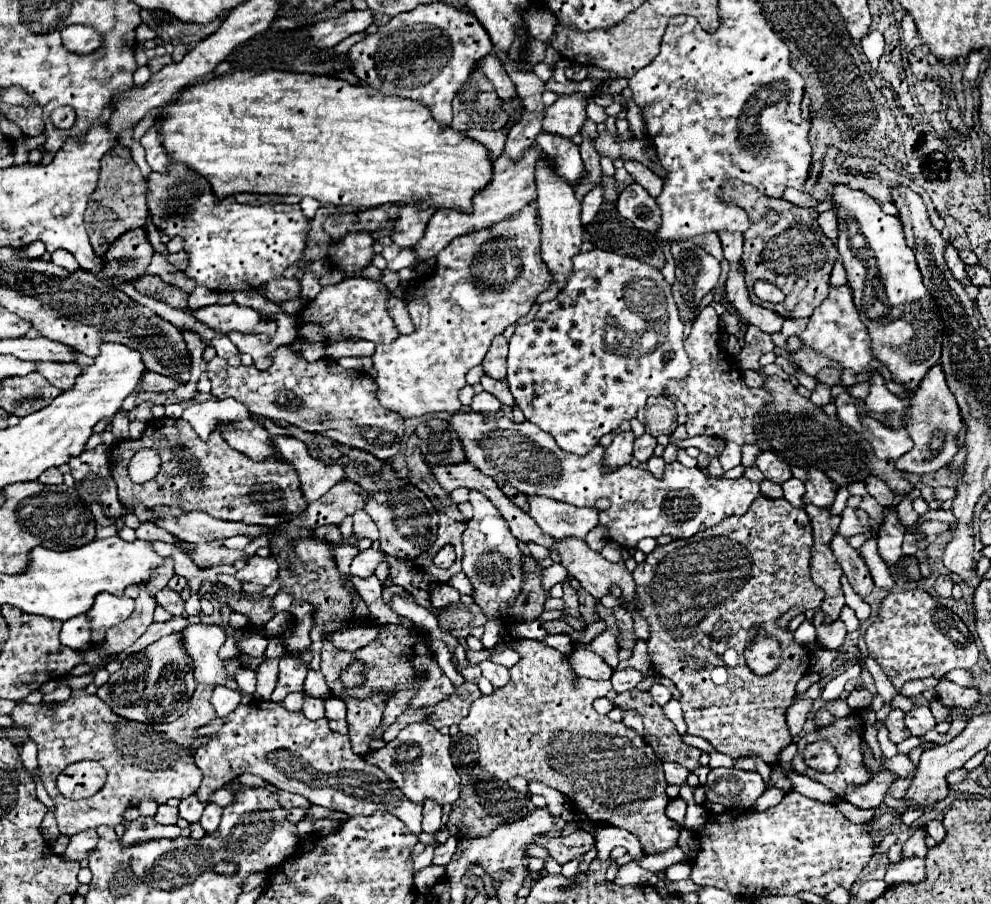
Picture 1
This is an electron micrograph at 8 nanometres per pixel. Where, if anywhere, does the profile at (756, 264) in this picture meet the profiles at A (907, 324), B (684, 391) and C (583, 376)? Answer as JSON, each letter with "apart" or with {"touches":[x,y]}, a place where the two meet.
{"A":{"touches":[836,249]},"B":"apart","C":"apart"}

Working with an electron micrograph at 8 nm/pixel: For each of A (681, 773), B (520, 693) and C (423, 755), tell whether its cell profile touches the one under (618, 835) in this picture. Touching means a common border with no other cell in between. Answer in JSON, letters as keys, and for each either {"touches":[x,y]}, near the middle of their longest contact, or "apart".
{"A":"apart","B":{"touches":[628,831]},"C":"apart"}

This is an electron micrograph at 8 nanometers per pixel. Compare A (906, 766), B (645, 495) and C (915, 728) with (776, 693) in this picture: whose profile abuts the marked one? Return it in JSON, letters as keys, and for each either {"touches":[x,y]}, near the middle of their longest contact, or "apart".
{"A":"apart","B":{"touches":[731,515]},"C":"apart"}

